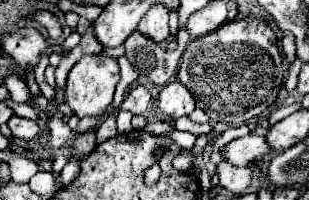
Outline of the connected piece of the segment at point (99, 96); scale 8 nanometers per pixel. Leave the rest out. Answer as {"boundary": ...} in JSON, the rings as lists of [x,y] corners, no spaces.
{"boundary":[[[99,53],[99,55],[83,55],[73,65],[73,69],[69,71],[67,87],[65,87],[67,89],[65,91],[67,93],[65,103],[71,107],[71,111],[77,117],[85,117],[85,115],[101,117],[111,105],[117,83],[119,83],[119,63],[117,63],[117,59],[111,59],[111,57],[103,55],[103,53]]]}

